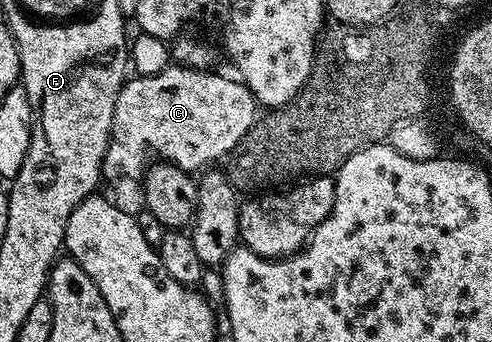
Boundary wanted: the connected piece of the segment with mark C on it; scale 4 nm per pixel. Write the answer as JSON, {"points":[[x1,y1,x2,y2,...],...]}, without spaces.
{"points":[[171,66,160,74,127,79,116,98,103,173,115,178,141,177,150,152,155,152,155,157,194,174,228,146,237,146,254,124,256,101,241,79,214,71]]}

